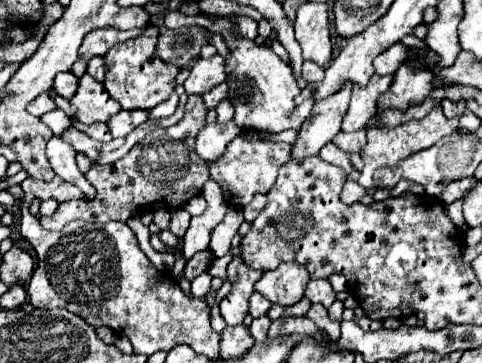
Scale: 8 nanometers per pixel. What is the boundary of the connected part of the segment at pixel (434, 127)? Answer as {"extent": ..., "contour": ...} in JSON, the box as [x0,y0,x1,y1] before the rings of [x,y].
{"extent":[358,105,458,187],"contour":[[[436,105],[424,119],[412,119],[408,123],[402,123],[394,129],[368,129],[368,143],[366,147],[360,151],[362,159],[364,159],[364,171],[360,173],[360,179],[358,183],[362,187],[374,187],[374,171],[378,167],[394,167],[398,161],[406,159],[408,155],[412,153],[418,153],[422,149],[428,149],[432,147],[436,141],[440,141],[440,137],[446,137],[446,135],[452,135],[454,131],[458,129],[458,121],[456,119],[448,119],[444,113],[442,113],[442,107]]]}

